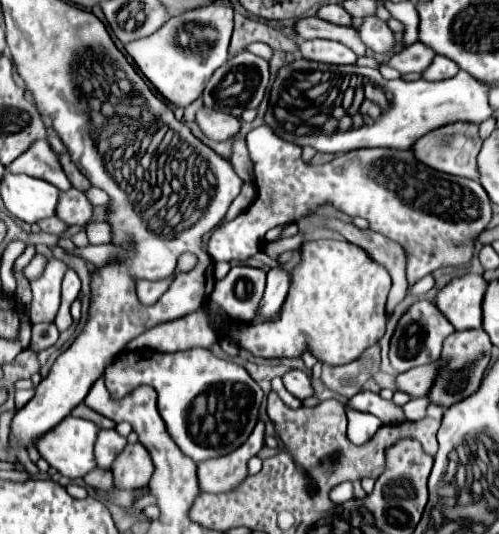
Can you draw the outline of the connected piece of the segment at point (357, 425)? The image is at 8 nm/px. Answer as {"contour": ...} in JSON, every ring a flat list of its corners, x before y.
{"contour":[[346,407,347,421,347,437,351,443,355,445,363,445,367,443,375,431,381,427,381,421,371,415,371,413,363,413,363,411,356,411]]}

